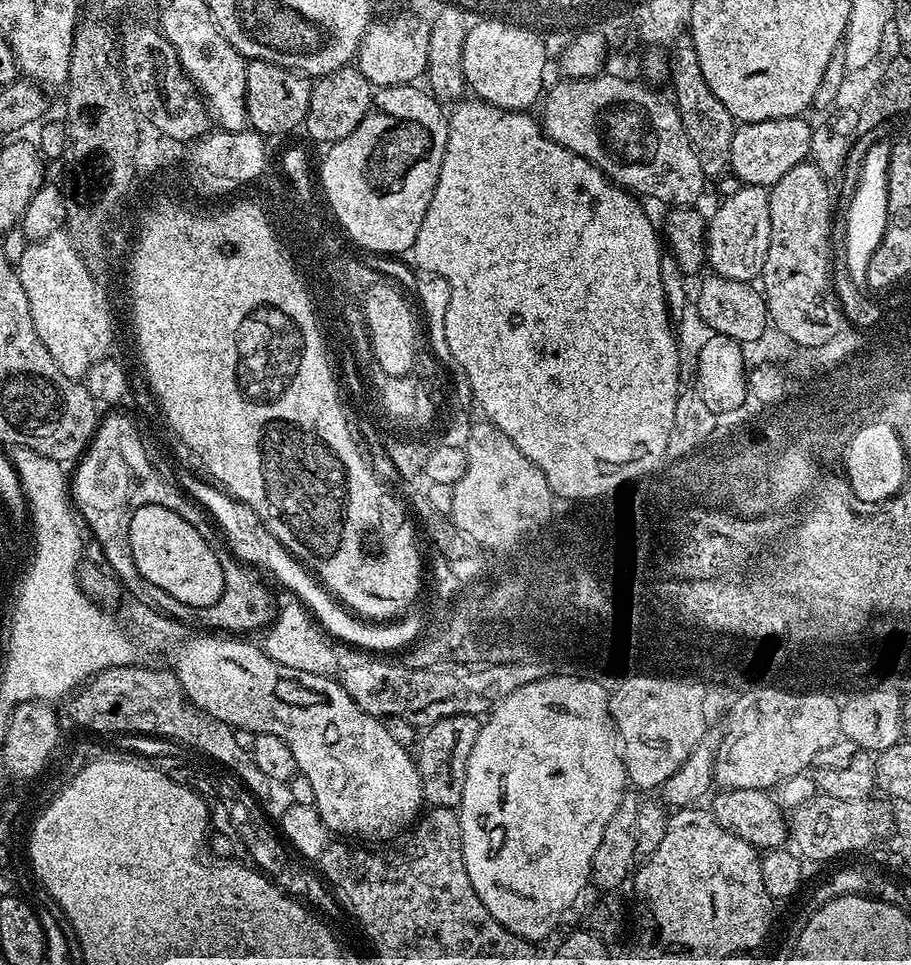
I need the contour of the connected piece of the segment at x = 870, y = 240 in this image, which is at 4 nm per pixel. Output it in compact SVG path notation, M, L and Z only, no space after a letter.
M887 139L874 143L863 160L858 185L848 206L846 220L846 264L847 273L853 279L853 284L867 287L866 270L869 269L870 259L881 244L888 221L889 196L889 160L893 143Z

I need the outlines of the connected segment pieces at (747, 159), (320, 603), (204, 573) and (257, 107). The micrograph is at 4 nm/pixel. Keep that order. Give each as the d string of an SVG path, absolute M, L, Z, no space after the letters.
M803 115L787 116L777 120L763 120L762 122L741 123L734 134L734 142L730 142L730 172L737 176L741 185L757 184L760 188L771 188L787 174L794 170L794 166L805 163L810 156L810 138L812 137L813 125L804 121Z
M286 551L286 558L290 562L296 562L296 568L300 572L306 570L306 586L316 586L320 590L320 594L324 596L324 600L314 600L310 602L308 598L301 598L299 601L309 610L314 620L325 629L335 641L342 641L352 644L364 650L372 650L374 654L390 654L392 650L400 648L405 649L412 645L415 640L425 631L426 618L424 614L416 612L417 610L409 611L402 617L397 617L394 621L364 621L361 617L353 612L349 612L347 608L324 586L323 583L311 571L309 571L300 560L294 558L289 551Z
M147 504L134 510L130 518L128 541L132 561L136 563L140 577L158 586L158 590L170 594L170 598L178 598L178 602L186 602L186 606L194 608L214 606L221 598L224 590L223 570L214 550L198 534L198 530L174 509Z
M248 60L246 70L246 110L251 131L265 138L284 136L299 129L310 106L313 81L302 72L265 60Z

